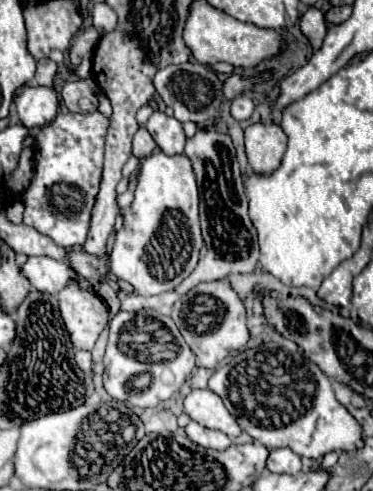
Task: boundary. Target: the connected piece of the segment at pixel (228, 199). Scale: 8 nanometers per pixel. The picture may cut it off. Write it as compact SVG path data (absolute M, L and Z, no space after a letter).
M199 129L193 137L187 139L185 155L193 161L193 171L199 183L199 213L207 257L199 261L191 277L187 277L179 287L175 287L179 295L185 295L201 281L223 279L231 273L251 273L259 261L257 231L247 215L247 195L241 185L241 171L231 137L215 129Z

